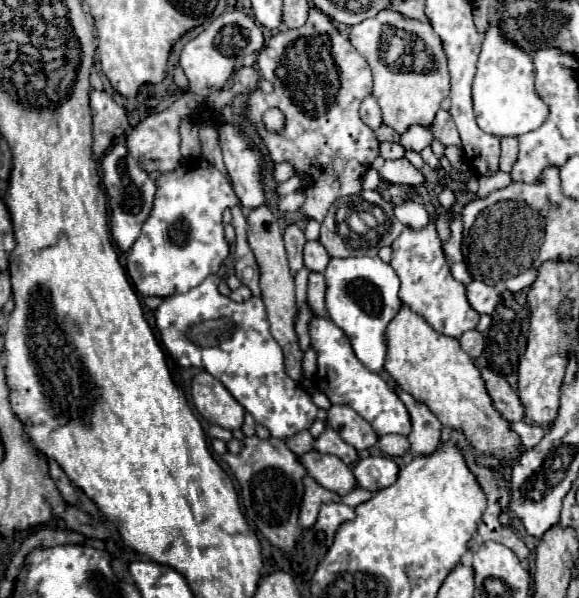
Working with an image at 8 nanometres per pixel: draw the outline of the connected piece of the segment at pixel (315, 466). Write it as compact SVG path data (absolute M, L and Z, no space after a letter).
M307 451L299 457L301 465L307 469L307 473L325 489L335 493L349 493L355 489L355 477L351 469L335 455L325 455L319 451Z

